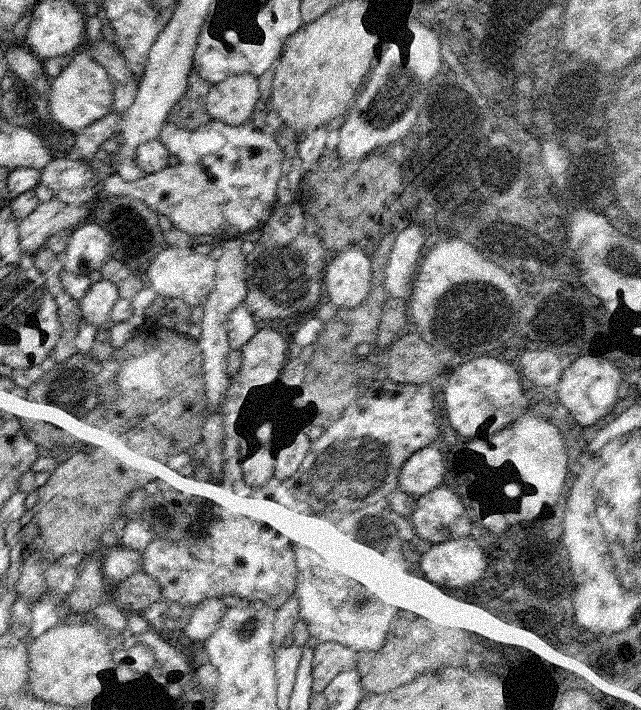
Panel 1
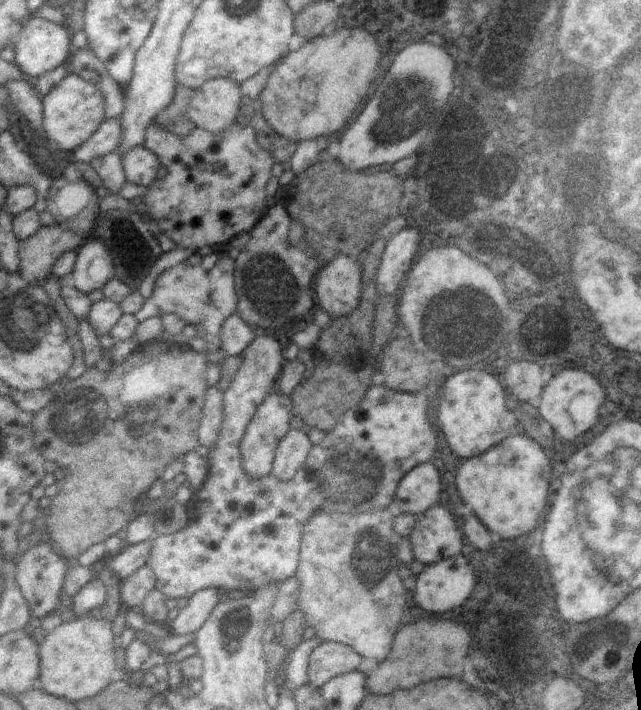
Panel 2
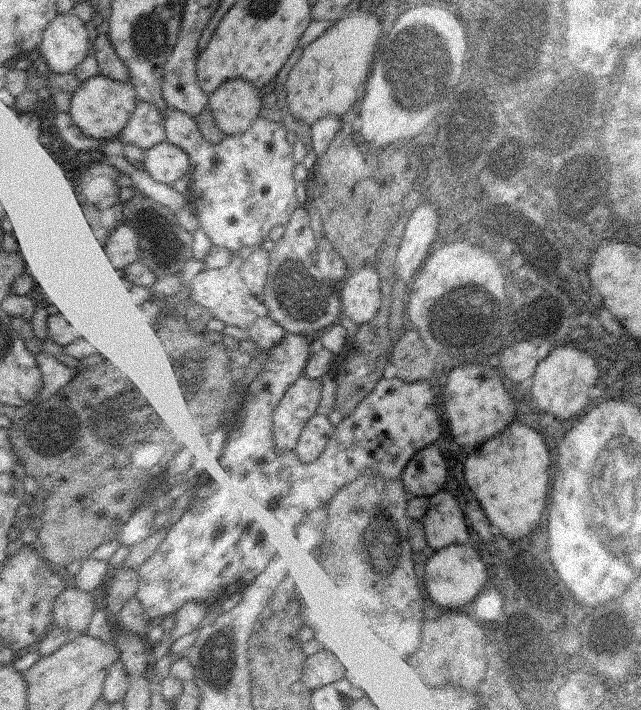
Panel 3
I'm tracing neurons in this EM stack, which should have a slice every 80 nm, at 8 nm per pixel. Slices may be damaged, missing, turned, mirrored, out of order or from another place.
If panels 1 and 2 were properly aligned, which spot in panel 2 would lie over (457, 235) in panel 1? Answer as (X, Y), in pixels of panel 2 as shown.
(448, 240)

